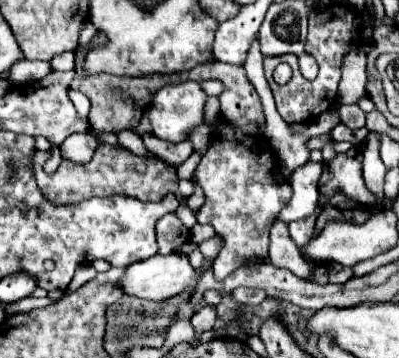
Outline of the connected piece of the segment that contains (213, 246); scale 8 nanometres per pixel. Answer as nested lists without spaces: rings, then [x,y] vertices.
[[[213,236],[211,240],[205,240],[205,242],[201,242],[201,252],[203,252],[203,256],[207,258],[207,262],[205,262],[205,266],[203,266],[201,270],[209,268],[209,266],[213,264],[213,260],[215,260],[215,256],[217,256],[219,248],[221,248],[221,238],[219,238],[219,236]]]

